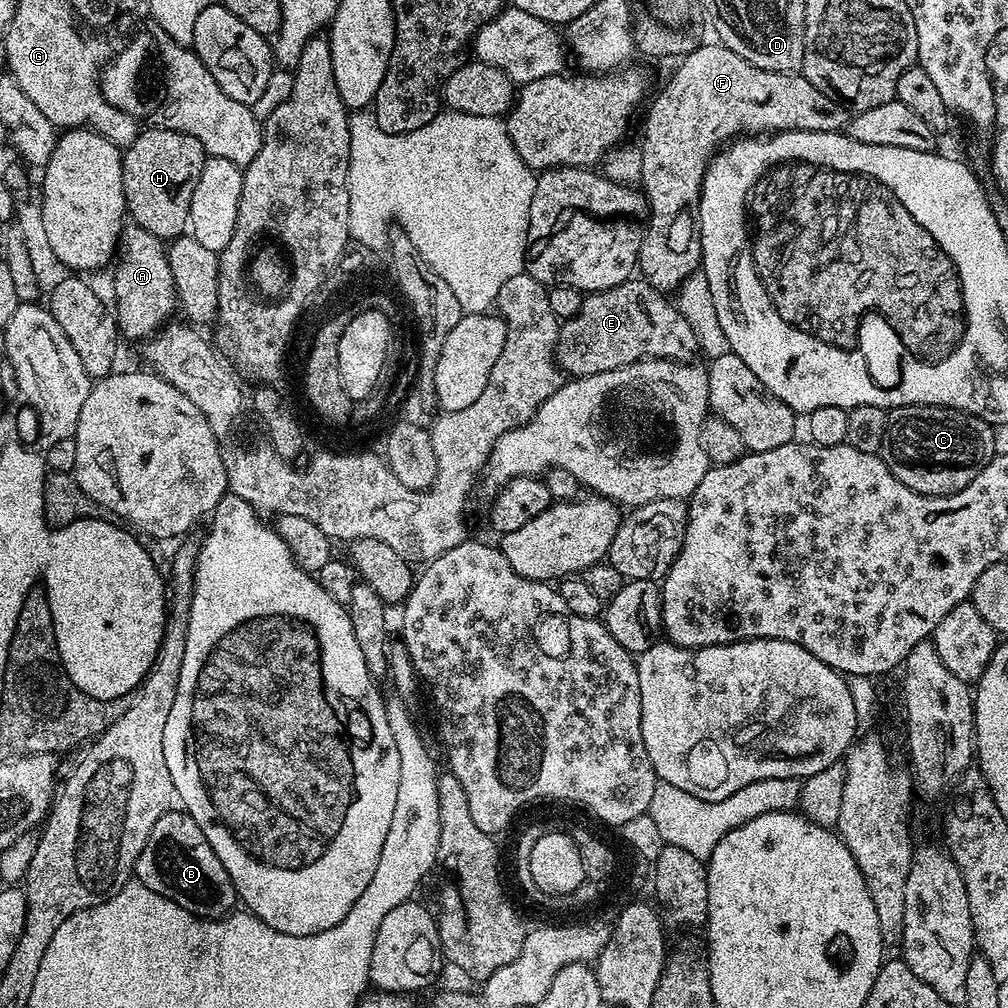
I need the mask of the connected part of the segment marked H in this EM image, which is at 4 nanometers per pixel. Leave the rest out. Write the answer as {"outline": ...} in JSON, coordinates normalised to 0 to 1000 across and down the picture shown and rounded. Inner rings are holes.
{"outline":[[[162,125],[154,126],[144,131],[142,128],[134,141],[122,148],[123,201],[126,213],[134,222],[149,228],[149,232],[160,238],[170,240],[184,233],[188,225],[188,200],[200,173],[204,152],[196,137]]]}

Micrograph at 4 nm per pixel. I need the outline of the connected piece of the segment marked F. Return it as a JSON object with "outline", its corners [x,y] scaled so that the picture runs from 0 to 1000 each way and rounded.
{"outline":[[[713,42],[698,44],[695,48],[694,45],[688,47],[672,63],[675,64],[667,79],[660,81],[659,88],[643,111],[639,121],[639,140],[633,143],[637,157],[635,179],[644,208],[638,227],[633,270],[646,286],[660,292],[670,291],[681,275],[695,265],[692,229],[694,189],[702,163],[711,151],[739,133],[832,131],[843,118],[842,108],[838,104],[823,93],[815,93],[815,89],[812,89],[812,85],[808,85],[797,73],[756,69]]]}

